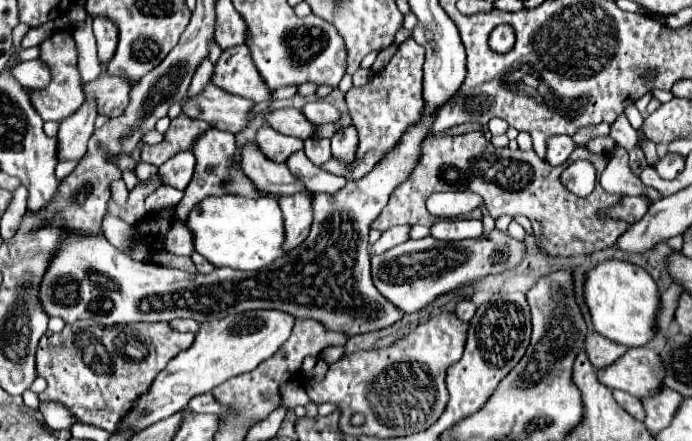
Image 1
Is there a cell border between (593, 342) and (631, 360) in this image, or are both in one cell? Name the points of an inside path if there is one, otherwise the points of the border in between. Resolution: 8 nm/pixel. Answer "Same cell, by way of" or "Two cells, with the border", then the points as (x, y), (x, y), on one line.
Two cells, with the border (597, 370), (607, 369), (610, 365), (612, 365), (612, 363), (618, 361), (618, 359), (622, 357), (624, 353), (626, 353), (627, 348)

